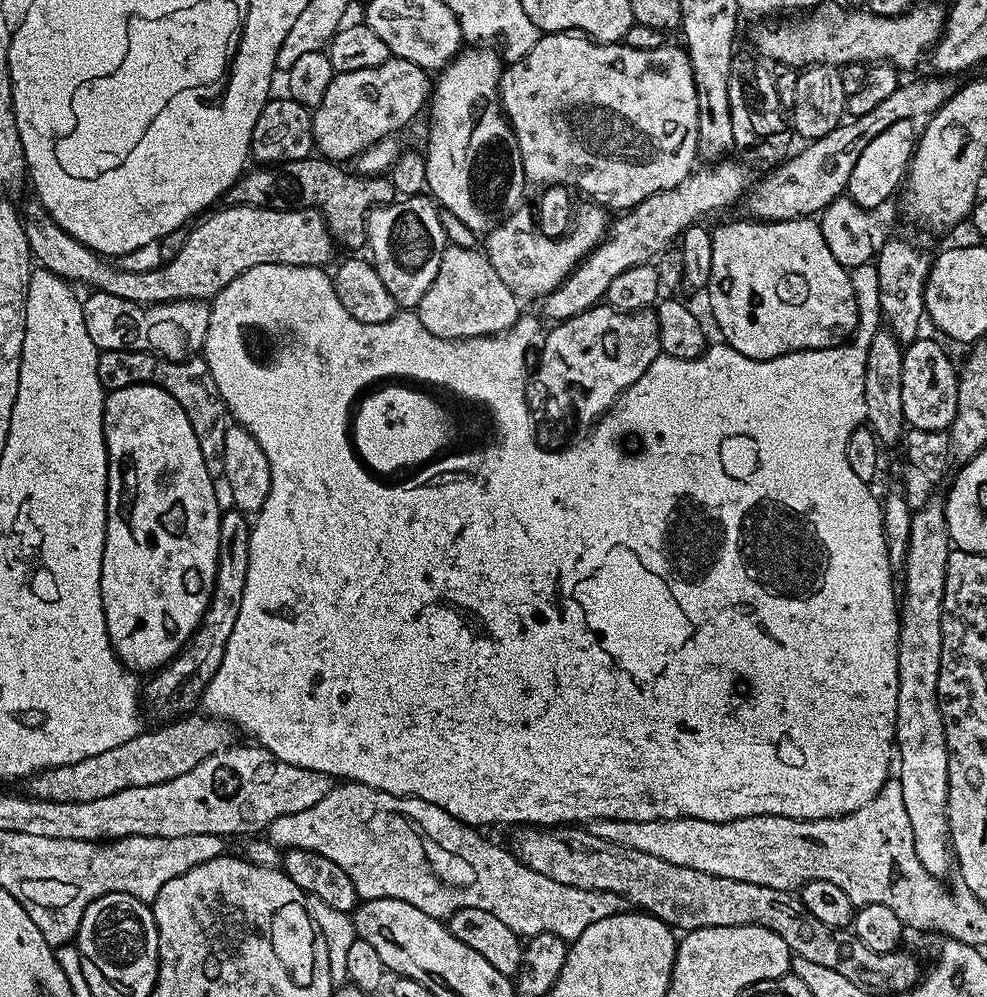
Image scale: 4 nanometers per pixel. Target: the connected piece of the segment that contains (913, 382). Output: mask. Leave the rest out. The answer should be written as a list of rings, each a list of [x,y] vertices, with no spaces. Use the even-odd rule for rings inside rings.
[[[921,338],[904,350],[902,370],[902,406],[909,429],[948,432],[958,414],[960,377],[957,365],[952,365],[948,352],[940,344]]]

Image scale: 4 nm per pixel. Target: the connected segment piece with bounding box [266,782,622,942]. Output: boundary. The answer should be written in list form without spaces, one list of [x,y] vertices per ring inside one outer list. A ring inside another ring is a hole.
[[[351,782],[333,787],[332,792],[326,794],[326,798],[322,798],[322,802],[318,802],[316,806],[310,806],[310,810],[302,810],[302,814],[278,818],[274,823],[267,825],[266,828],[266,837],[268,836],[269,842],[274,847],[284,848],[283,850],[296,849],[298,851],[316,852],[323,858],[328,858],[334,865],[340,866],[350,876],[350,880],[354,882],[361,901],[397,900],[398,902],[410,902],[410,906],[418,906],[418,910],[422,910],[422,914],[430,914],[436,920],[447,921],[449,916],[453,916],[455,912],[460,912],[464,908],[486,910],[486,914],[494,914],[494,918],[506,922],[506,926],[510,926],[510,930],[514,930],[516,935],[521,938],[554,934],[563,940],[575,942],[579,936],[586,934],[586,930],[590,930],[590,926],[594,926],[594,922],[602,922],[621,911],[622,901],[619,896],[609,892],[587,892],[586,890],[578,890],[574,886],[562,886],[558,882],[550,882],[550,878],[542,878],[542,874],[531,872],[525,864],[516,859],[515,855],[507,847],[504,847],[505,849],[499,848],[498,845],[483,840],[480,835],[481,833],[477,829],[469,828],[467,824],[458,822],[450,814],[446,814],[446,810],[442,810],[438,806],[430,806],[430,802],[422,802],[405,796],[391,796],[385,792],[379,792],[373,788]]]

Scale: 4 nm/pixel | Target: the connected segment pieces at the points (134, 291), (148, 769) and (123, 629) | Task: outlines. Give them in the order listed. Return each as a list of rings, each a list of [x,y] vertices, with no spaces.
[[[32,198],[27,208],[24,208],[23,221],[33,261],[43,271],[52,272],[73,286],[85,284],[92,288],[88,290],[114,294],[114,298],[126,298],[126,302],[145,306],[173,304],[179,300],[212,302],[222,290],[226,290],[226,286],[230,286],[230,282],[242,278],[242,274],[246,274],[246,270],[254,270],[254,266],[277,264],[327,269],[338,251],[338,245],[332,239],[332,231],[324,221],[323,211],[280,212],[277,208],[243,206],[228,206],[225,209],[225,212],[217,216],[209,215],[200,222],[205,224],[197,223],[187,233],[188,241],[183,241],[179,254],[146,274],[134,274],[123,266],[116,265],[115,268],[112,265],[115,263],[105,262],[100,253],[87,248],[78,242],[78,238],[62,230],[62,226],[54,222],[39,199]]]
[[[193,715],[180,718],[169,723],[161,732],[145,731],[138,738],[126,742],[126,746],[118,746],[118,750],[106,750],[106,754],[98,754],[98,758],[86,758],[86,762],[78,762],[74,766],[51,768],[31,777],[30,795],[34,800],[46,802],[96,802],[98,798],[110,798],[113,794],[122,794],[122,790],[138,790],[142,786],[162,786],[162,782],[172,782],[182,774],[190,774],[206,758],[223,752],[233,743],[233,729],[227,723],[215,718],[203,718]]]
[[[130,386],[126,390],[107,393],[104,402],[104,437],[106,438],[106,446],[108,447],[108,518],[104,530],[102,602],[104,603],[104,617],[106,618],[106,626],[108,627],[108,637],[112,643],[112,649],[116,652],[116,657],[123,662],[124,667],[128,671],[137,674],[145,674],[144,672],[148,672],[147,674],[156,674],[167,668],[191,644],[192,637],[196,635],[197,630],[204,623],[204,616],[212,604],[213,596],[216,595],[216,579],[218,578],[218,570],[220,569],[220,522],[222,519],[220,500],[216,497],[217,481],[212,477],[210,470],[206,466],[206,458],[202,458],[202,446],[198,446],[198,434],[194,434],[194,426],[190,426],[190,418],[186,418],[186,410],[182,410],[182,406],[178,406],[178,402],[174,402],[174,398],[170,398],[170,394],[166,394],[166,390],[158,390],[154,386]]]

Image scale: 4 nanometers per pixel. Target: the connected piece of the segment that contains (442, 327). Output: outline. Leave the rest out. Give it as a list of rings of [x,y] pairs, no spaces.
[[[449,246],[442,258],[442,270],[426,298],[422,298],[418,315],[422,326],[443,340],[478,340],[484,336],[506,334],[522,315],[521,301],[498,278],[498,270],[480,250]]]

